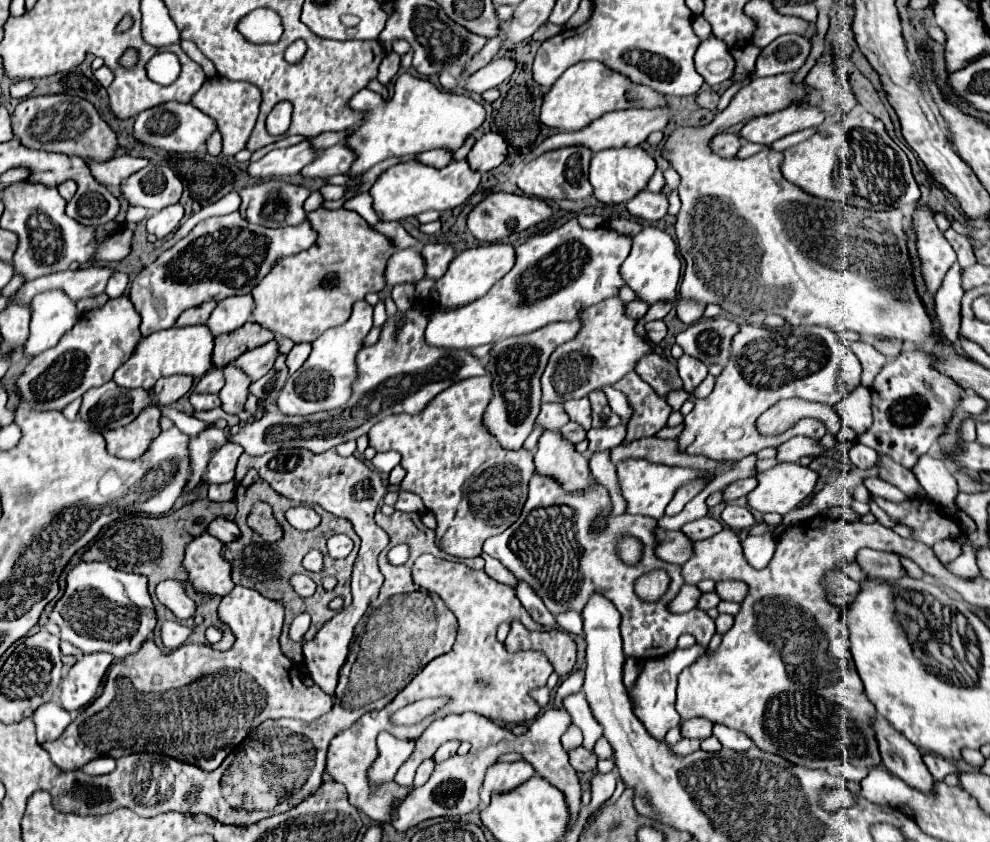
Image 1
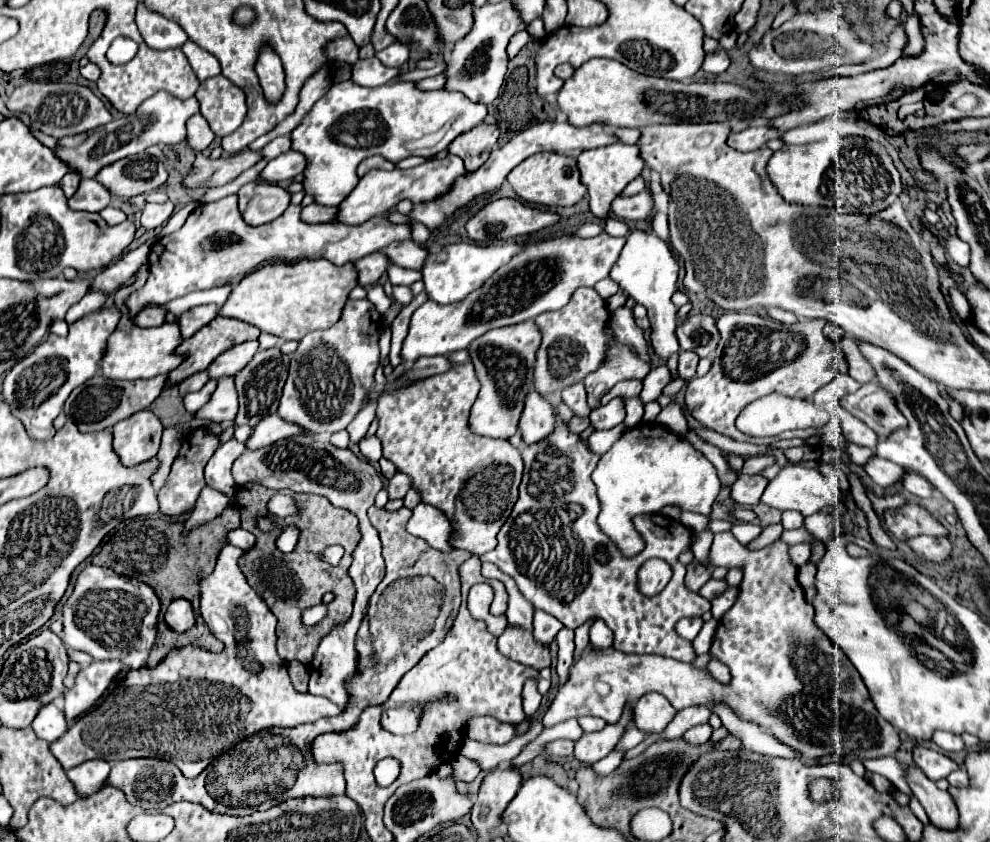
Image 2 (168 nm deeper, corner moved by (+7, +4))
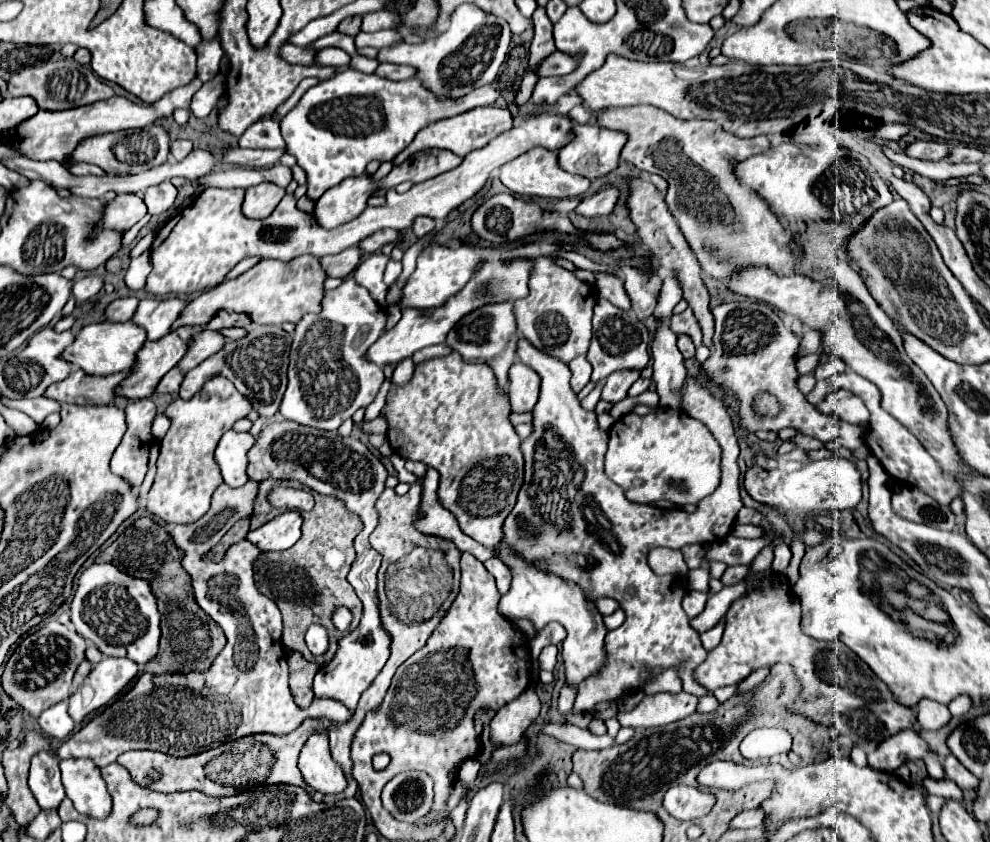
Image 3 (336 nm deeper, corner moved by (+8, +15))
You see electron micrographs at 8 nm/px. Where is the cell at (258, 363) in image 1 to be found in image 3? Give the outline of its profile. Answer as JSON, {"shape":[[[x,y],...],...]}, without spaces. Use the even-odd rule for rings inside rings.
{"shape":[[[207,331],[207,333],[199,333],[199,337],[195,337],[195,341],[191,343],[191,349],[187,351],[187,357],[183,357],[183,363],[179,363],[179,367],[183,371],[189,371],[193,367],[199,365],[199,361],[209,359],[211,355],[219,353],[231,339],[227,339],[225,335],[217,333],[217,331]]]}

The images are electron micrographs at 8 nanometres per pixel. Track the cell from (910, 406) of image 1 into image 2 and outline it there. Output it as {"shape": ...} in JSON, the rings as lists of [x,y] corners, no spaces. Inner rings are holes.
{"shape":[[[868,382],[858,392],[844,396],[840,404],[852,416],[878,432],[880,438],[886,438],[892,430],[906,424],[906,418],[896,408],[894,398],[884,392],[876,382]]]}

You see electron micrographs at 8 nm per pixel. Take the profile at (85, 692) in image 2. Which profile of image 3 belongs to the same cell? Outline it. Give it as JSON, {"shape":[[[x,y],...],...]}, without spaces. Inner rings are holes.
{"shape":[[[103,657],[93,665],[91,673],[69,697],[69,715],[75,723],[81,723],[89,713],[109,705],[117,693],[121,693],[139,673],[139,665],[131,659]]]}

